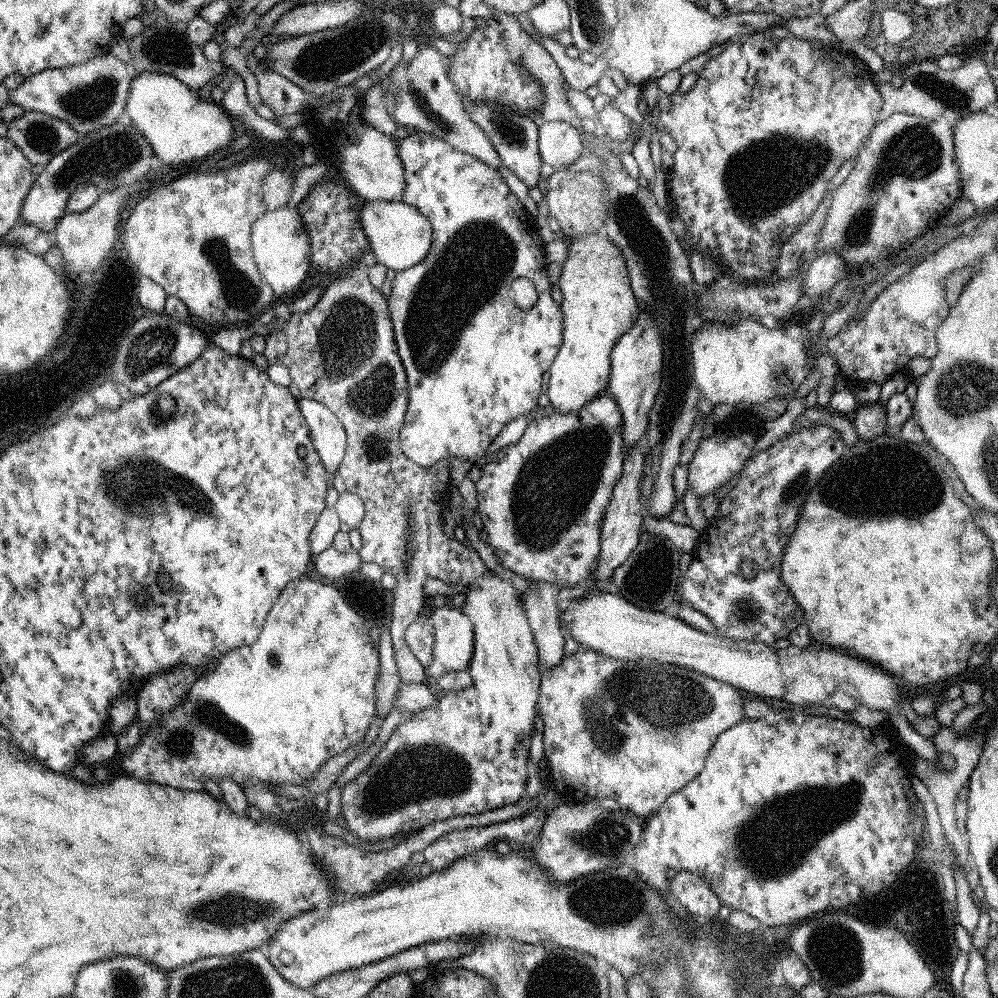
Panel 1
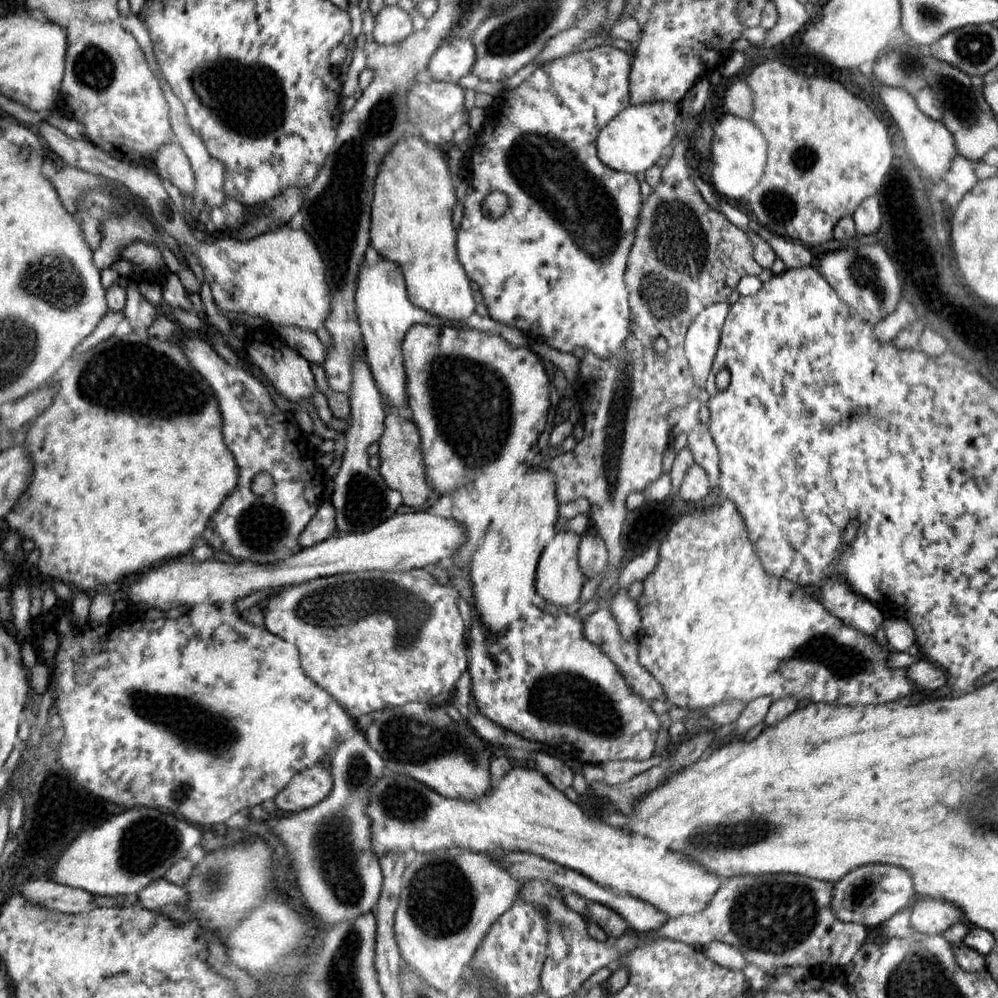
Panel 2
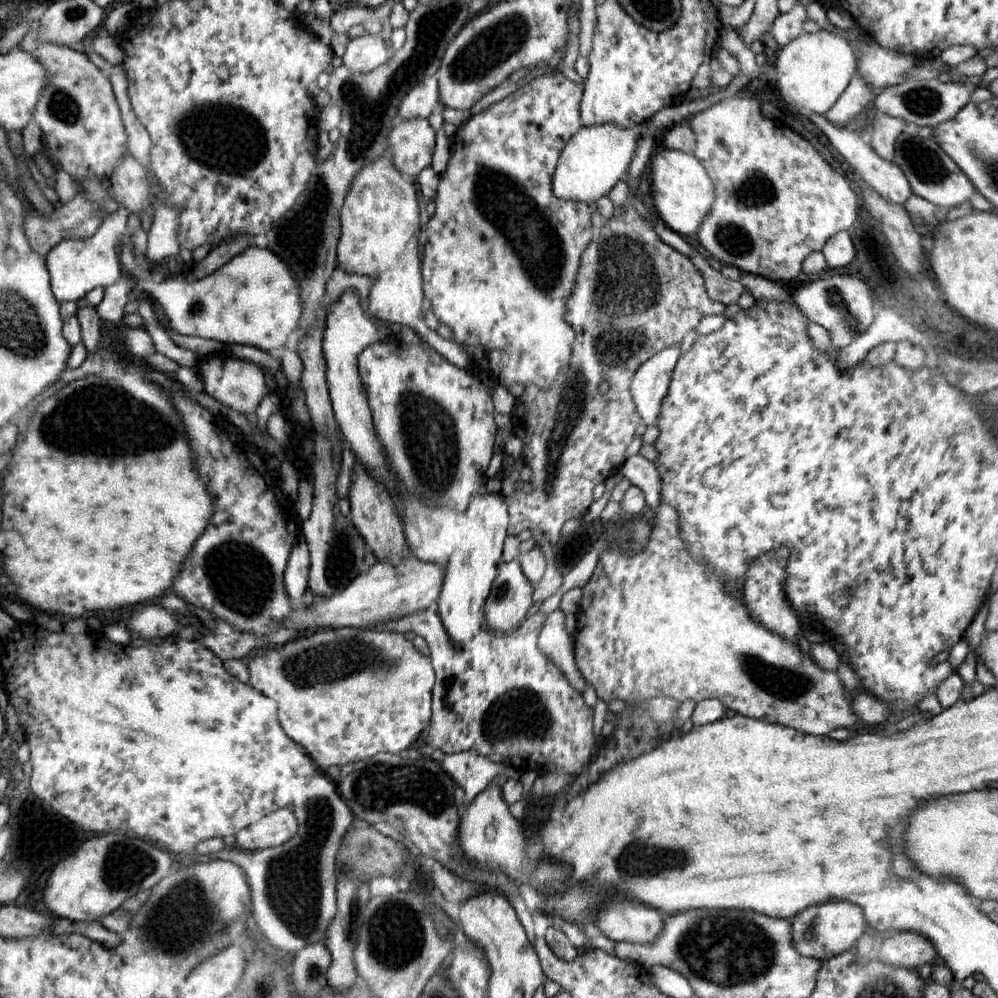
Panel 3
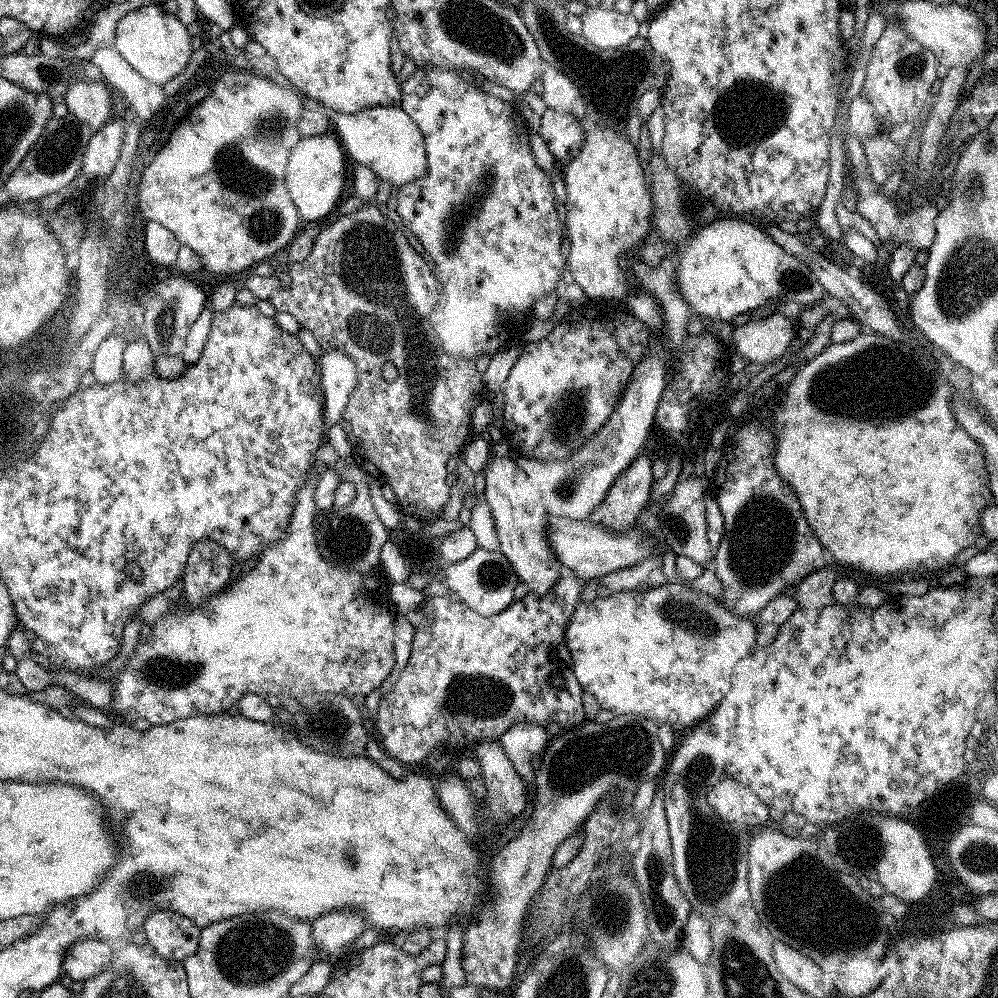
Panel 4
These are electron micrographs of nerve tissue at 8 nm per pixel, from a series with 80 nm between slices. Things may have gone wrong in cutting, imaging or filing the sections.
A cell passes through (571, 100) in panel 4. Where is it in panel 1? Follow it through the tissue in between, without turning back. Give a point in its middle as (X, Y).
(560, 144)

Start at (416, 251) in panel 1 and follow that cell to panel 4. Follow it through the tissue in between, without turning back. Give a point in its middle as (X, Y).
(388, 141)

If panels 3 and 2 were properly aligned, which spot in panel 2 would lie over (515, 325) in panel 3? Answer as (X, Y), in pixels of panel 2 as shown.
(567, 284)

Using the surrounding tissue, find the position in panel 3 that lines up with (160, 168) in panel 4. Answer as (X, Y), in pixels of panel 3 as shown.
(828, 183)

